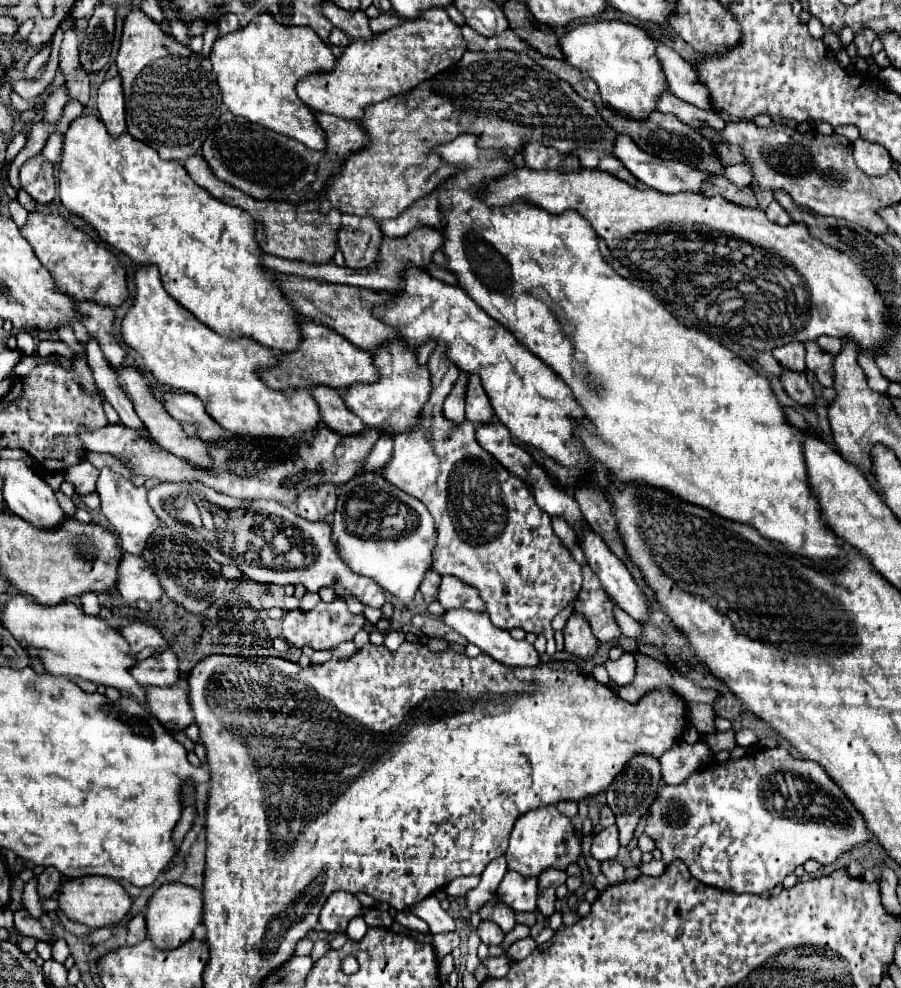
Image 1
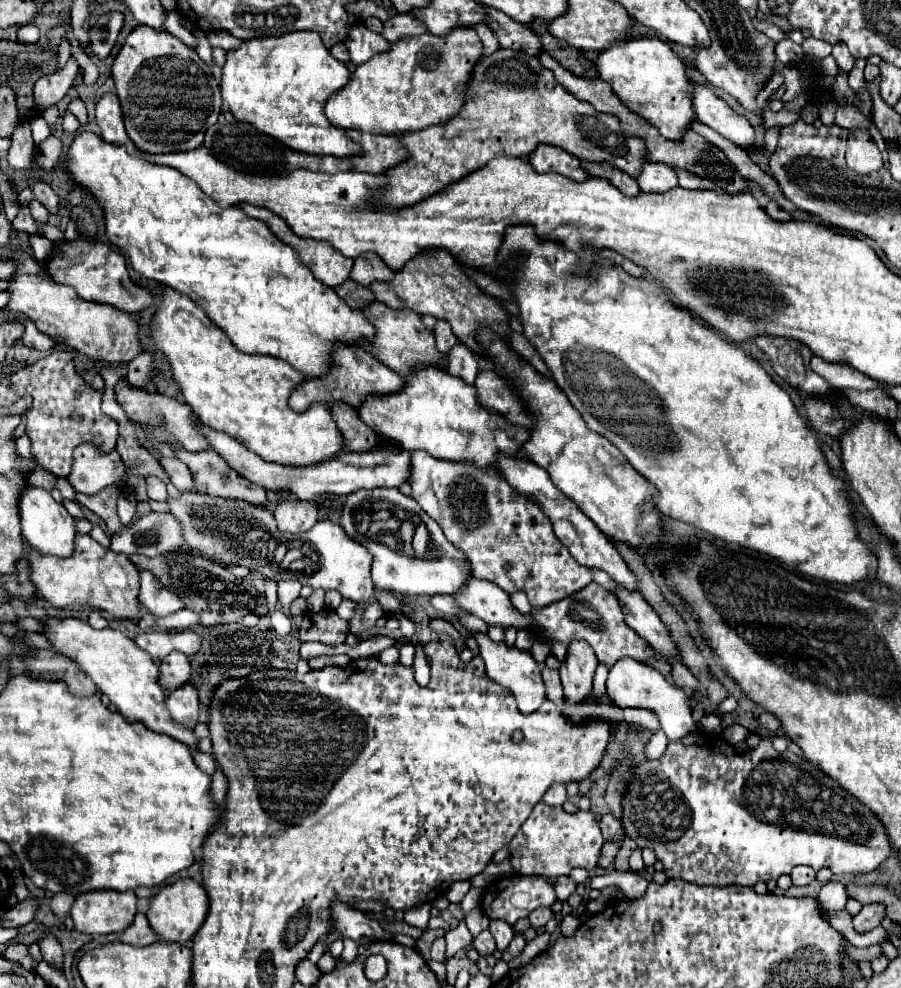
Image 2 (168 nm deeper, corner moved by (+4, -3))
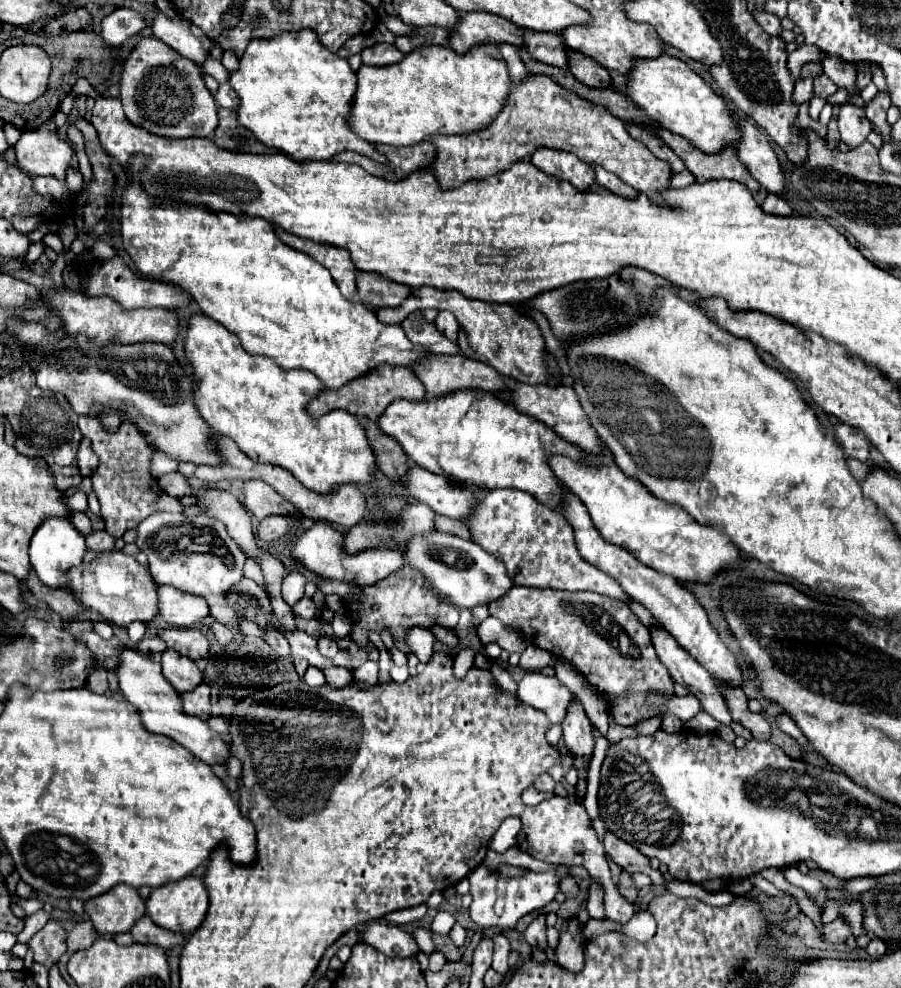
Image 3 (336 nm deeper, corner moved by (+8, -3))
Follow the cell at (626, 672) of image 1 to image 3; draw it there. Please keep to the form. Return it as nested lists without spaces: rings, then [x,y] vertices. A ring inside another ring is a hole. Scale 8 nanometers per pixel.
[[[673,695],[673,699],[663,699],[661,703],[665,703],[665,711],[675,713],[681,721],[693,719],[701,709],[697,703],[697,697],[693,697],[693,695],[685,695],[685,697]]]

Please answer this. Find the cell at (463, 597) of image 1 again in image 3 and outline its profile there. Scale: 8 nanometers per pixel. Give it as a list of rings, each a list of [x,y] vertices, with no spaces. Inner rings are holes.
[[[515,585],[505,597],[501,597],[497,603],[489,603],[489,613],[503,621],[505,625],[517,627],[523,637],[529,639],[531,645],[537,645],[541,649],[547,649],[553,653],[553,657],[567,661],[573,665],[587,683],[607,701],[609,713],[615,719],[615,723],[633,727],[645,719],[663,715],[663,707],[653,707],[647,701],[647,693],[659,693],[659,695],[673,695],[673,679],[667,671],[667,667],[655,657],[655,647],[651,641],[651,631],[639,623],[635,613],[629,609],[629,605],[609,599],[605,595],[593,593],[593,591],[559,591],[559,589],[539,589],[539,587],[523,587]],[[621,635],[629,637],[629,647],[621,651]]]

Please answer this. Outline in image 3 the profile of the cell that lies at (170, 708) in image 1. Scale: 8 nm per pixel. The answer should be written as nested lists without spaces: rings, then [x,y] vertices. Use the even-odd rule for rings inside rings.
[[[201,683],[201,687],[189,691],[189,695],[181,695],[183,699],[183,707],[189,715],[195,715],[195,717],[201,717],[207,707],[209,707],[209,685]]]

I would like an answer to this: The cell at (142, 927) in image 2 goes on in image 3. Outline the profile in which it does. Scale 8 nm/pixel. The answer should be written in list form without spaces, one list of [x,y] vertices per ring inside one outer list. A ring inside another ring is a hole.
[[[149,915],[141,917],[141,919],[133,925],[131,933],[133,933],[133,937],[135,937],[135,943],[157,945],[157,947],[161,947],[161,949],[165,949],[165,951],[169,951],[171,947],[181,945],[181,943],[185,941],[185,935],[173,933],[173,931],[167,931],[167,929],[155,925]]]

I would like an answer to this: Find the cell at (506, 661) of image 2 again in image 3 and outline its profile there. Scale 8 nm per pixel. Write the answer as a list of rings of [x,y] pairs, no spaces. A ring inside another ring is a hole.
[[[525,673],[519,683],[517,697],[533,709],[543,711],[553,725],[563,723],[567,707],[573,701],[573,693],[557,677],[541,673]]]

